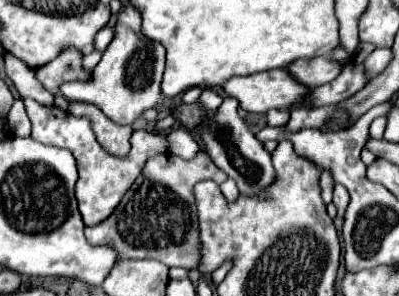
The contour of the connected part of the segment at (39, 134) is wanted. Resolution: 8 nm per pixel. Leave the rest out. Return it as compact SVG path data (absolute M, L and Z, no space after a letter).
M33 98L25 100L25 108L27 108L27 114L29 114L31 124L33 124L33 130L31 130L33 140L49 144L49 146L57 146L57 148L67 148L75 156L77 170L79 170L75 196L77 196L79 212L83 216L85 226L95 226L95 224L103 222L107 216L111 216L111 212L121 202L123 194L129 190L129 186L141 174L143 164L151 156L167 152L167 136L163 132L135 130L133 136L131 136L129 156L119 158L119 156L113 156L113 154L109 154L101 148L101 144L97 142L97 138L91 130L91 122L87 118L77 118L77 116L57 108L57 106L47 108L47 106L35 102Z

